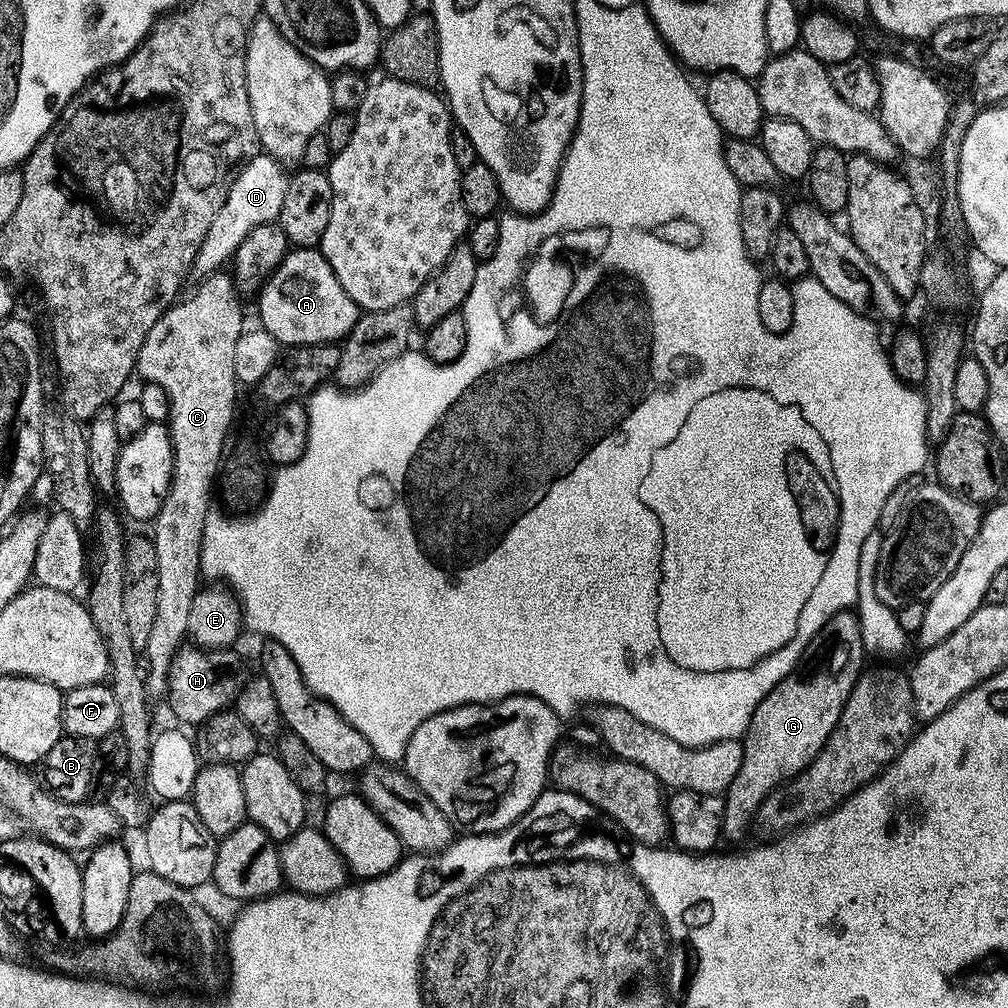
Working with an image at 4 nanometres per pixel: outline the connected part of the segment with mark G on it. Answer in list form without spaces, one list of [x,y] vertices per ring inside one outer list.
[[[845,610],[834,614],[818,630],[818,634],[808,644],[804,652],[804,659],[792,675],[787,676],[754,710],[752,721],[747,732],[742,737],[744,757],[738,774],[730,782],[727,791],[723,793],[726,814],[724,815],[724,836],[727,839],[740,840],[753,827],[755,814],[762,806],[762,802],[775,788],[788,783],[810,762],[814,762],[821,750],[826,746],[830,734],[838,726],[840,715],[844,713],[846,702],[852,693],[852,687],[865,671],[866,651],[863,646],[862,634],[859,628],[859,618],[852,610]]]

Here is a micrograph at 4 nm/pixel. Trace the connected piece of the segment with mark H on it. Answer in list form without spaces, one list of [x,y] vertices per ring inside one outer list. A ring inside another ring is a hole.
[[[181,646],[178,649],[168,671],[166,694],[172,698],[172,712],[181,720],[181,725],[201,726],[212,715],[235,705],[240,691],[244,689],[246,675],[243,662],[234,653],[232,650],[209,650],[195,646]]]

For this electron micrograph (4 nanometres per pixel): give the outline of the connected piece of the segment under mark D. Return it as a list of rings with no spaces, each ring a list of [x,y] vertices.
[[[267,154],[255,156],[237,171],[236,180],[232,183],[230,194],[214,218],[214,226],[206,234],[196,260],[192,263],[193,273],[205,278],[214,272],[221,271],[235,256],[238,246],[254,230],[254,226],[273,223],[282,210],[282,198],[286,198],[289,177],[284,176],[285,169],[280,161]]]

